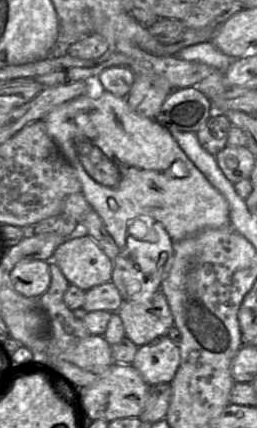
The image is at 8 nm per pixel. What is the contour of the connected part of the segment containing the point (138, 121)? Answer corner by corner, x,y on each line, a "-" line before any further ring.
94,79
87,86
86,93
54,107
44,118
47,132
55,141
63,155
76,170
82,184
82,193
90,207
95,210
104,222
108,233
121,250
125,247
129,235
129,222
139,216
146,215
161,223
174,242
192,237
208,228
222,228
231,226
230,207
224,195
215,188
202,171
190,160
173,138
170,130
156,119
143,117
135,113
128,104
127,97
119,97
105,90
98,79

